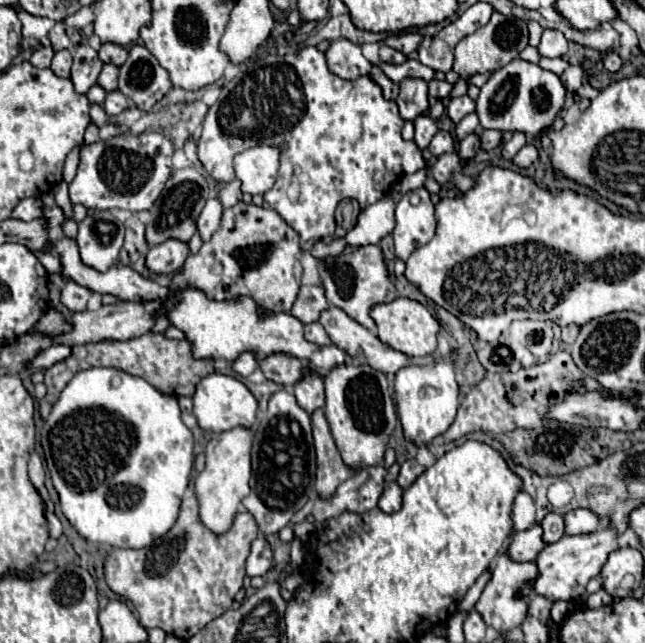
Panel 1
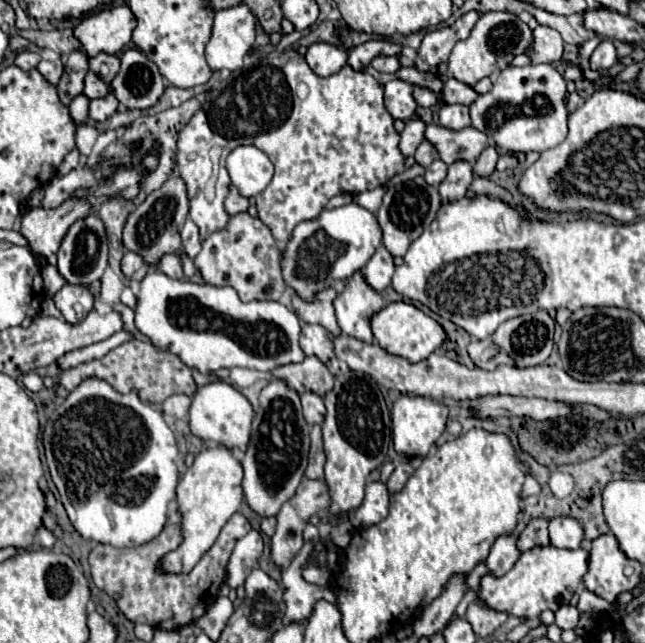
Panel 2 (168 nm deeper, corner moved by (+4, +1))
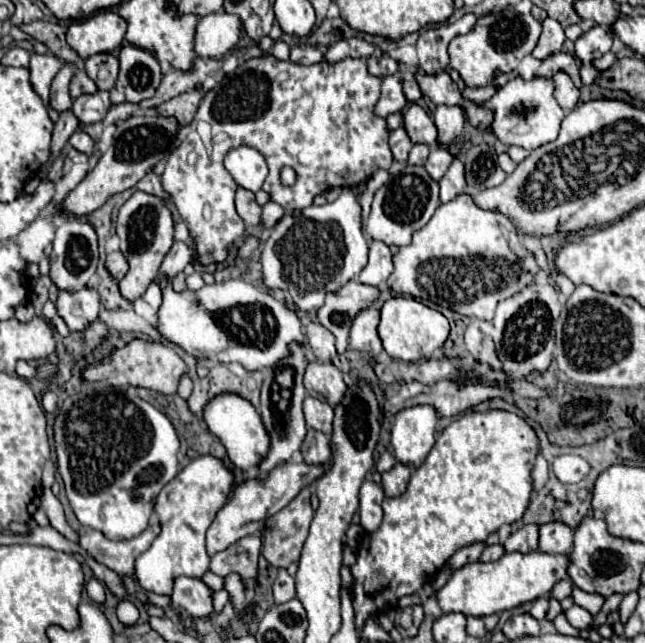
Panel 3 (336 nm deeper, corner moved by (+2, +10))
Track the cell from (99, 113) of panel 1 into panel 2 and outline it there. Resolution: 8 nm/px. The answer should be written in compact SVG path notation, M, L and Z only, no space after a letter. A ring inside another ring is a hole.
M82 124L76 128L76 148L82 156L90 156L92 152L92 146L98 138L98 132L94 130L92 124Z

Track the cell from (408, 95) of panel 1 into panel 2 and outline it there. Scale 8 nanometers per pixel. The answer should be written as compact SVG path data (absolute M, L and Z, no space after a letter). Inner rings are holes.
M400 78L388 80L384 84L384 106L392 114L392 118L410 120L416 110L416 102L412 98L412 86L408 82L402 82Z

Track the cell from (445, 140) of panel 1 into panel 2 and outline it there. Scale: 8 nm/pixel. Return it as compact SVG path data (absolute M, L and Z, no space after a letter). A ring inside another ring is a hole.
M424 140L424 142L418 146L414 158L416 158L416 162L418 162L420 166L428 166L432 160L438 158L438 154L434 154L434 146L430 146L430 142Z

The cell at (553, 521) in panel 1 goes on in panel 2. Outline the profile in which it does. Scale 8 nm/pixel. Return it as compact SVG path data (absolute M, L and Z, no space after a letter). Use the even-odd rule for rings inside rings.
M542 518L532 520L520 534L518 534L518 550L526 552L534 546L548 546L550 538L548 538L548 522Z

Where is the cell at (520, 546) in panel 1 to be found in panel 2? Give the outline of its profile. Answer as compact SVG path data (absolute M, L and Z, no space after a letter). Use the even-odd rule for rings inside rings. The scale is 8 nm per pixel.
M502 536L502 538L498 538L498 542L494 542L494 546L486 558L488 570L492 574L506 574L506 570L510 570L510 566L514 566L518 556L520 556L520 552L516 548L516 536Z

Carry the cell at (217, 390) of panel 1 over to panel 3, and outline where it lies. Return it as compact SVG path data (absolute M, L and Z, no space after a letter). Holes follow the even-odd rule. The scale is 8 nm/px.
M222 391L218 395L214 395L202 411L202 419L208 425L208 429L222 441L222 445L228 451L230 461L234 463L234 467L238 469L248 469L248 467L256 467L268 453L268 433L262 425L262 419L258 415L258 411L254 409L254 405L240 397L238 393L230 393L230 391Z

